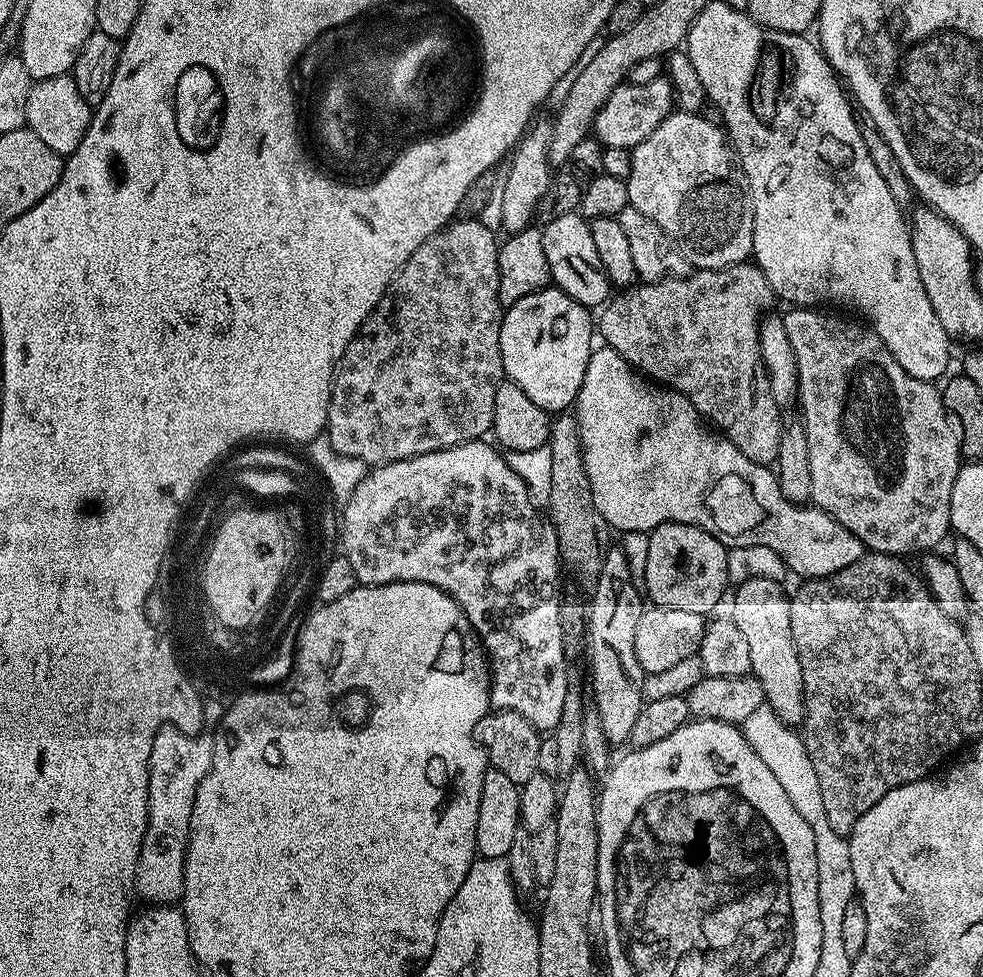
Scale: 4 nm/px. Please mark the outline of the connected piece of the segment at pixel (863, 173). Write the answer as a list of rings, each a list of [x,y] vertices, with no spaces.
[[[724,8],[721,13],[720,28],[724,33],[721,36],[715,36],[714,33],[708,32],[705,36],[699,36],[699,31],[693,30],[688,33],[686,51],[690,62],[694,62],[694,70],[698,73],[698,78],[704,87],[707,103],[713,104],[720,111],[719,119],[722,121],[722,127],[737,160],[740,161],[740,169],[746,174],[752,191],[754,206],[752,256],[756,267],[764,271],[766,282],[770,282],[773,293],[779,299],[781,296],[788,306],[837,304],[840,308],[849,308],[850,311],[865,316],[860,318],[867,321],[876,337],[892,351],[892,357],[896,359],[898,366],[902,366],[902,370],[906,370],[906,374],[919,380],[936,381],[945,369],[948,358],[953,355],[954,350],[951,348],[953,345],[950,343],[946,330],[942,330],[942,322],[938,322],[938,314],[934,314],[934,306],[930,306],[930,298],[926,298],[926,286],[922,286],[922,278],[918,274],[918,262],[914,262],[909,221],[898,206],[898,202],[894,202],[886,182],[882,182],[882,174],[878,174],[874,162],[870,162],[866,142],[862,142],[860,124],[858,119],[856,120],[857,113],[854,111],[853,101],[841,77],[836,75],[836,71],[832,69],[819,47],[813,41],[811,44],[807,40],[809,38],[807,35],[775,32],[758,26],[748,17],[747,11],[739,12],[733,8]]]

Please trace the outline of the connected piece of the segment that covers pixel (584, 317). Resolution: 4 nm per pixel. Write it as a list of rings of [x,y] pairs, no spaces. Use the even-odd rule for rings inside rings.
[[[549,286],[543,288],[540,292],[534,294],[526,294],[526,298],[518,298],[518,302],[507,305],[506,311],[503,313],[500,321],[500,345],[502,346],[502,366],[504,367],[504,375],[507,379],[515,382],[519,388],[530,398],[530,402],[542,406],[542,410],[546,410],[550,414],[560,414],[565,410],[571,409],[576,403],[576,396],[580,392],[582,386],[582,378],[586,378],[586,366],[590,362],[594,351],[594,343],[592,344],[592,332],[594,336],[594,316],[589,309],[583,304],[574,302],[574,298],[570,298],[561,288]]]

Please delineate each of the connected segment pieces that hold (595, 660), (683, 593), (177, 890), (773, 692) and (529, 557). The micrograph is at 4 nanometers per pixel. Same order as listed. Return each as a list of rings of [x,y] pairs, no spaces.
[[[609,547],[590,596],[592,605],[589,603],[586,608],[586,641],[588,660],[592,663],[592,690],[596,698],[594,711],[602,722],[602,734],[606,734],[609,745],[623,745],[638,718],[638,710],[642,710],[645,702],[642,686],[646,675],[638,662],[638,654],[634,654],[634,634],[638,631],[646,600],[641,585],[630,574],[630,562],[626,562],[623,547]]]
[[[663,524],[648,533],[650,551],[642,581],[647,599],[655,607],[690,610],[704,616],[712,614],[728,588],[729,549],[710,532],[693,524]]]
[[[172,724],[162,725],[164,732],[158,729],[148,763],[148,825],[142,838],[140,857],[136,867],[135,895],[140,896],[152,906],[172,906],[184,899],[184,859],[188,853],[190,838],[190,818],[194,810],[194,798],[202,778],[212,771],[213,738],[207,740],[184,740],[180,732],[172,732]]]
[[[752,576],[740,584],[732,600],[730,618],[742,630],[750,646],[751,675],[762,682],[764,699],[782,718],[782,722],[793,726],[804,723],[804,687],[802,666],[798,662],[798,650],[790,634],[790,596],[780,589],[776,580],[764,576]]]
[[[481,438],[478,440],[467,440],[464,444],[458,446],[450,446],[449,448],[443,448],[442,450],[434,450],[430,454],[422,454],[421,456],[415,456],[409,460],[395,460],[389,464],[377,464],[371,470],[365,471],[362,475],[361,482],[358,484],[358,488],[354,490],[354,494],[350,495],[349,500],[343,503],[342,506],[342,527],[339,529],[338,536],[344,542],[344,548],[342,548],[342,554],[350,562],[350,566],[354,566],[354,574],[357,581],[361,585],[366,584],[400,584],[405,580],[406,582],[418,582],[419,584],[429,584],[435,588],[442,589],[443,592],[447,592],[448,596],[458,605],[462,611],[466,614],[466,618],[471,622],[472,629],[480,637],[485,653],[490,661],[490,679],[492,682],[492,699],[490,701],[491,707],[498,712],[513,712],[514,714],[522,714],[522,718],[526,718],[526,722],[530,722],[530,726],[534,726],[536,731],[541,734],[551,733],[558,726],[558,718],[562,718],[562,702],[566,702],[566,694],[570,687],[570,681],[568,681],[568,664],[564,661],[564,644],[566,645],[566,637],[562,630],[562,618],[560,617],[560,605],[562,603],[562,595],[560,596],[560,567],[562,568],[562,561],[560,558],[560,547],[556,541],[556,529],[552,527],[551,523],[546,522],[539,516],[537,505],[532,499],[532,495],[528,492],[526,482],[522,482],[522,478],[515,472],[507,462],[505,453],[501,451],[495,443],[489,442],[487,439]]]

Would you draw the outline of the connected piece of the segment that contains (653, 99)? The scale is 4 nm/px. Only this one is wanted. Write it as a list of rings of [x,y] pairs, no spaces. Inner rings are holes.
[[[661,78],[654,82],[646,82],[646,86],[637,84],[620,84],[606,98],[602,110],[598,110],[596,120],[591,124],[591,131],[595,139],[599,140],[604,148],[610,146],[622,146],[629,150],[637,148],[674,110],[674,93],[672,82],[667,78]]]

